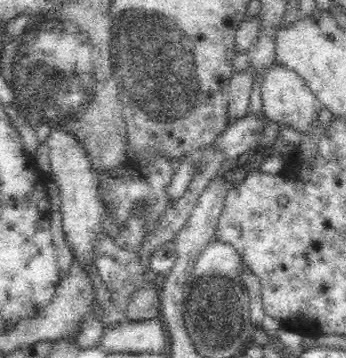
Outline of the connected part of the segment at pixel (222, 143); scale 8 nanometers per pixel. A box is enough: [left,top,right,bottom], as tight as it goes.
[214,115,264,163]

